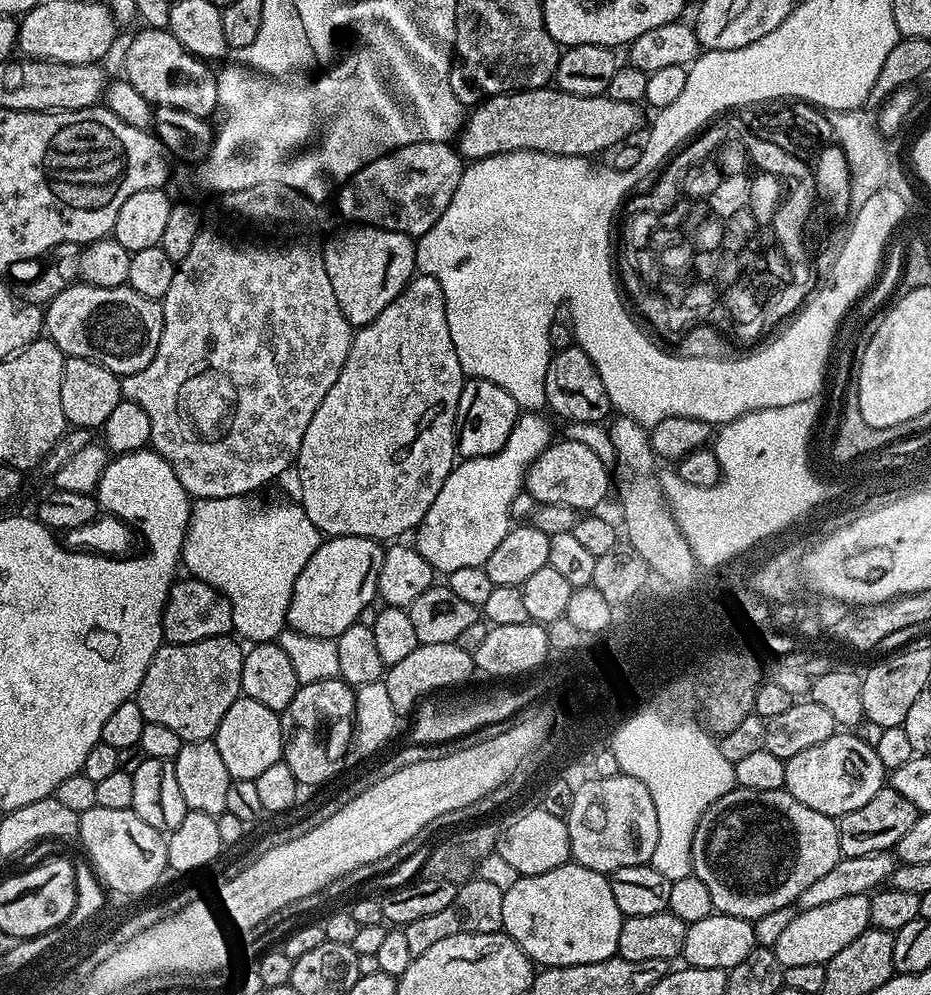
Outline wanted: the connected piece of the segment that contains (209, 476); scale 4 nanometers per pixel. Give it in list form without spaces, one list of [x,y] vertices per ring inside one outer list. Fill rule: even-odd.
[[[263,184],[250,186],[250,190],[226,192],[217,200],[220,201],[203,217],[190,254],[175,265],[173,281],[162,299],[162,338],[154,358],[150,358],[150,366],[120,381],[121,397],[138,402],[138,406],[146,410],[146,418],[150,418],[151,451],[170,462],[174,474],[178,474],[178,482],[182,482],[189,497],[201,500],[259,493],[256,491],[263,484],[278,479],[287,468],[289,471],[295,465],[296,455],[302,446],[302,434],[306,434],[306,426],[310,426],[310,418],[314,418],[314,410],[318,410],[322,398],[330,394],[330,386],[338,382],[338,374],[346,362],[346,354],[350,354],[354,335],[353,325],[342,314],[338,298],[334,298],[334,286],[330,286],[324,265],[321,237],[316,237],[312,229],[313,201],[307,200],[298,190],[290,190],[290,186],[281,184]]]

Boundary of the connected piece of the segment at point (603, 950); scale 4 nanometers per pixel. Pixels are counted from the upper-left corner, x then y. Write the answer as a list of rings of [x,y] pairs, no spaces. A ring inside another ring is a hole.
[[[569,862],[550,870],[546,874],[521,876],[504,892],[502,898],[503,931],[514,938],[517,946],[524,951],[528,959],[540,966],[557,968],[586,962],[602,962],[616,955],[618,934],[626,917],[618,910],[614,902],[614,893],[610,890],[608,876],[603,872],[586,870],[586,866]]]

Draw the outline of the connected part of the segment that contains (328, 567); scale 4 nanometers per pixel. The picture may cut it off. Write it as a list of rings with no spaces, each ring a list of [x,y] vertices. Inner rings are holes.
[[[334,536],[314,550],[310,562],[294,582],[294,594],[288,607],[287,627],[302,636],[335,640],[378,596],[378,572],[384,548],[381,541],[365,536]]]

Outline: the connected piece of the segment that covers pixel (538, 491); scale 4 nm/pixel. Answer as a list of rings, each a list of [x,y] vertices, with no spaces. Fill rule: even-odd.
[[[567,438],[559,440],[549,444],[546,451],[540,454],[528,467],[528,473],[524,476],[524,488],[533,497],[536,504],[559,502],[562,506],[576,509],[577,513],[580,514],[588,514],[599,509],[596,507],[603,502],[608,494],[608,474],[610,478],[610,470],[604,466],[601,453],[590,450],[590,446],[586,446],[582,442],[574,442]]]

